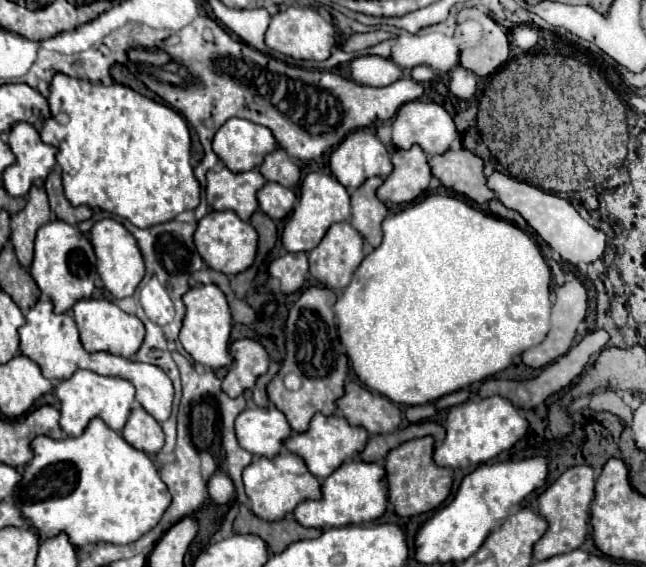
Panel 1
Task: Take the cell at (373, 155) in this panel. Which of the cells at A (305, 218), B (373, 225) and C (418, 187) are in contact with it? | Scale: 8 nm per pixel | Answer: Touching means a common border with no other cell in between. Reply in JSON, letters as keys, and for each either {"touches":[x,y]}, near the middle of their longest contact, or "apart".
{"A":{"touches":[339,181]},"B":{"touches":[366,179]},"C":{"touches":[392,165]}}

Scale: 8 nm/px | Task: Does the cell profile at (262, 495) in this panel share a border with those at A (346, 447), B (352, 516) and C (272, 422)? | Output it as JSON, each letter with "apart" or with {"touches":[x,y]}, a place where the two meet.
{"A":{"touches":[302,461]},"B":{"touches":[310,498]},"C":{"touches":[269,456]}}

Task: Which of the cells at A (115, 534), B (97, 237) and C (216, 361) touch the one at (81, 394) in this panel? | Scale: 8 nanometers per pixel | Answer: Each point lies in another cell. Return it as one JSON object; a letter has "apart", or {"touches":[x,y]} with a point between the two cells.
{"A":{"touches":[90,422]},"B":"apart","C":"apart"}

